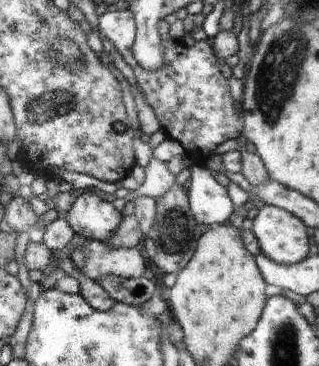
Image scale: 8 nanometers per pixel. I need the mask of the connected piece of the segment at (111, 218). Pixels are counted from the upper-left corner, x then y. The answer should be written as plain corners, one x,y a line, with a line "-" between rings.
78,191
78,197
66,213
66,221
76,235
106,243
118,229
122,217
108,201
98,199
90,191

